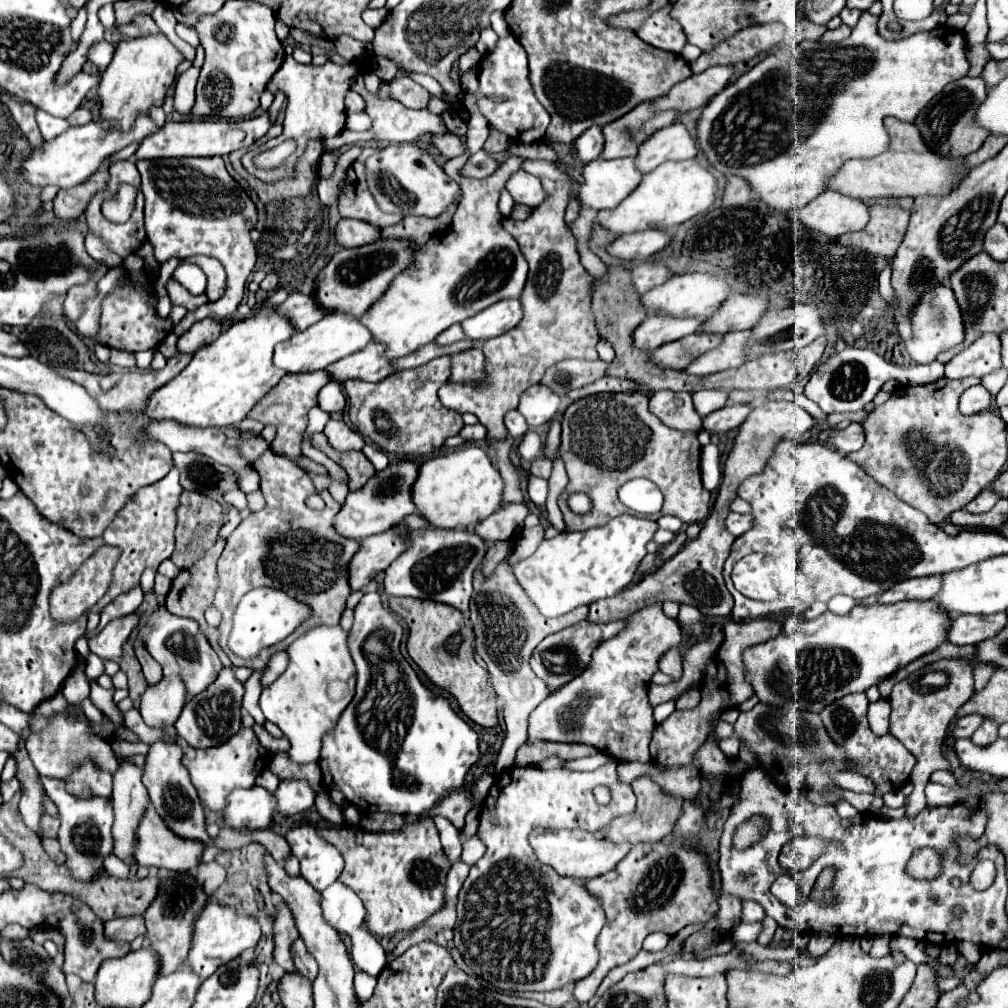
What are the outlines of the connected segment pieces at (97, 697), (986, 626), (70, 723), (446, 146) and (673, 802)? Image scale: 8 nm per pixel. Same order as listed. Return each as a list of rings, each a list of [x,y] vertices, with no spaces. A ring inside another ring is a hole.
[[[91,681],[91,701],[93,701],[107,717],[111,717],[111,721],[113,721],[115,725],[123,725],[123,717],[121,717],[121,713],[119,713],[119,709],[115,707],[113,701],[114,691],[115,689],[106,690],[103,687],[99,687],[97,681]]]
[[[993,613],[989,617],[961,615],[949,623],[947,639],[955,645],[977,645],[997,635],[1005,625],[1007,625],[1007,613]]]
[[[75,705],[53,713],[47,727],[41,729],[41,733],[31,733],[27,737],[25,747],[41,777],[65,777],[65,773],[73,773],[73,765],[77,765],[77,761],[83,761],[85,757],[93,757],[93,761],[97,761],[97,765],[101,765],[101,769],[105,769],[111,775],[113,769],[117,769],[117,757],[111,745],[89,733],[89,719],[85,717],[83,709]]]
[[[446,133],[443,136],[433,136],[428,134],[431,138],[431,143],[448,159],[463,156],[465,153],[462,142],[459,138],[451,133]]]
[[[639,777],[633,781],[633,793],[637,797],[637,805],[635,811],[625,815],[625,817],[615,817],[609,823],[609,829],[603,829],[603,837],[607,841],[613,843],[657,843],[663,837],[667,837],[673,831],[673,825],[677,821],[679,809],[681,809],[681,801],[679,799],[669,799],[667,795],[661,793],[661,787],[657,783],[653,783],[649,777]]]

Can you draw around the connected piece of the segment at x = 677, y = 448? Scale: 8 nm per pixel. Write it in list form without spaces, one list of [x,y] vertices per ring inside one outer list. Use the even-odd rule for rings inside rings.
[[[599,393],[599,395],[589,395],[573,405],[567,407],[563,413],[561,421],[561,459],[565,463],[569,483],[565,491],[559,497],[559,507],[565,517],[565,523],[569,531],[585,531],[591,527],[605,525],[617,515],[623,515],[623,505],[617,497],[617,489],[635,477],[645,477],[651,479],[653,483],[659,485],[664,496],[661,509],[662,515],[675,515],[683,523],[701,523],[709,515],[709,505],[711,505],[711,493],[703,487],[701,483],[701,469],[699,469],[699,455],[701,455],[701,445],[697,441],[697,433],[679,433],[675,429],[665,427],[649,409],[647,409],[647,395],[643,393]],[[573,493],[585,493],[591,499],[591,511],[585,515],[577,515],[569,509],[567,501],[569,495]]]

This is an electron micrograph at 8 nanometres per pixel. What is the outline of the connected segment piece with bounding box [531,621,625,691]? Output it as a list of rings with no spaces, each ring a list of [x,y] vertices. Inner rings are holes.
[[[579,621],[579,623],[575,623],[575,625],[571,625],[571,627],[563,629],[563,631],[547,635],[531,655],[531,669],[535,671],[535,675],[539,679],[545,681],[545,685],[549,685],[551,691],[557,691],[557,689],[561,689],[565,683],[575,679],[579,673],[583,673],[589,667],[591,653],[601,641],[605,641],[607,637],[613,637],[623,627],[625,627],[625,621],[613,621],[613,623]]]

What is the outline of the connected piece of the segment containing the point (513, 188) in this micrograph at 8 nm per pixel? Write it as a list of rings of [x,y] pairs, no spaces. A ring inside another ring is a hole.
[[[519,169],[517,173],[513,173],[509,177],[509,181],[505,183],[505,187],[511,193],[511,197],[513,197],[515,203],[523,203],[523,205],[527,205],[531,209],[537,207],[537,205],[541,205],[541,201],[547,197],[545,191],[543,191],[541,181],[535,175],[525,173],[523,169]]]

